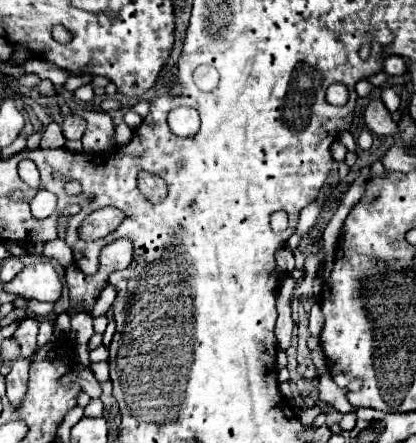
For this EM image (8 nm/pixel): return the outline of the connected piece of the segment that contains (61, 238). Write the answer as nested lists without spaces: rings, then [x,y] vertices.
[[[60,222],[59,225],[62,225],[62,228],[59,227],[58,237],[53,240],[53,242],[47,242],[43,246],[43,256],[49,258],[49,260],[57,260],[63,268],[67,268],[71,262],[73,262],[73,252],[71,248],[65,244],[65,222]]]

